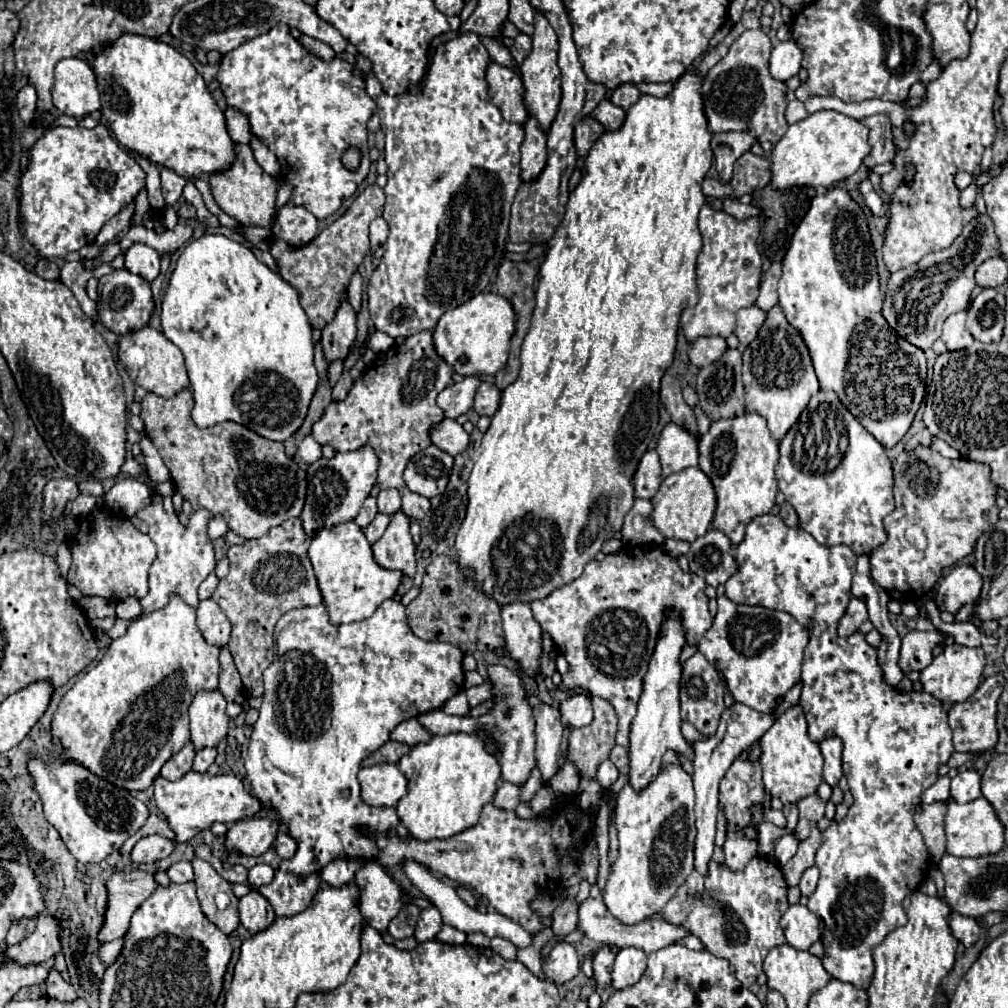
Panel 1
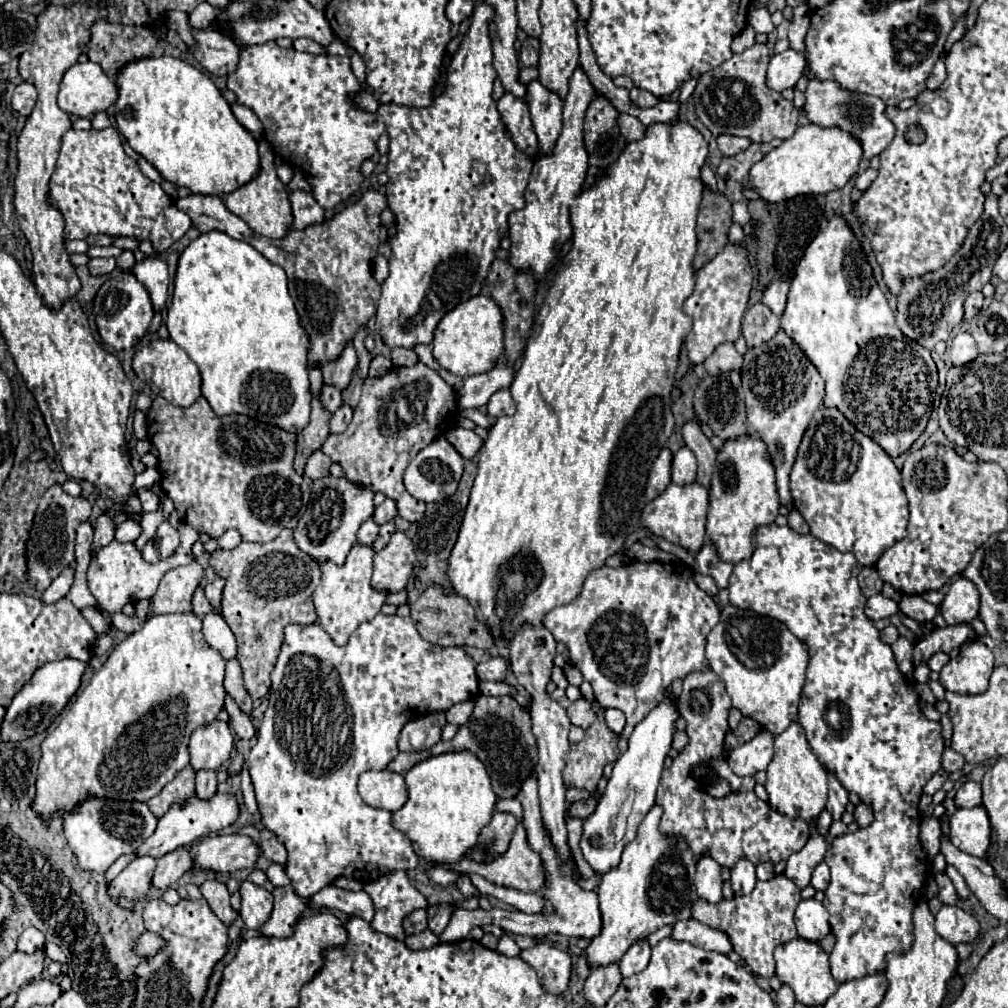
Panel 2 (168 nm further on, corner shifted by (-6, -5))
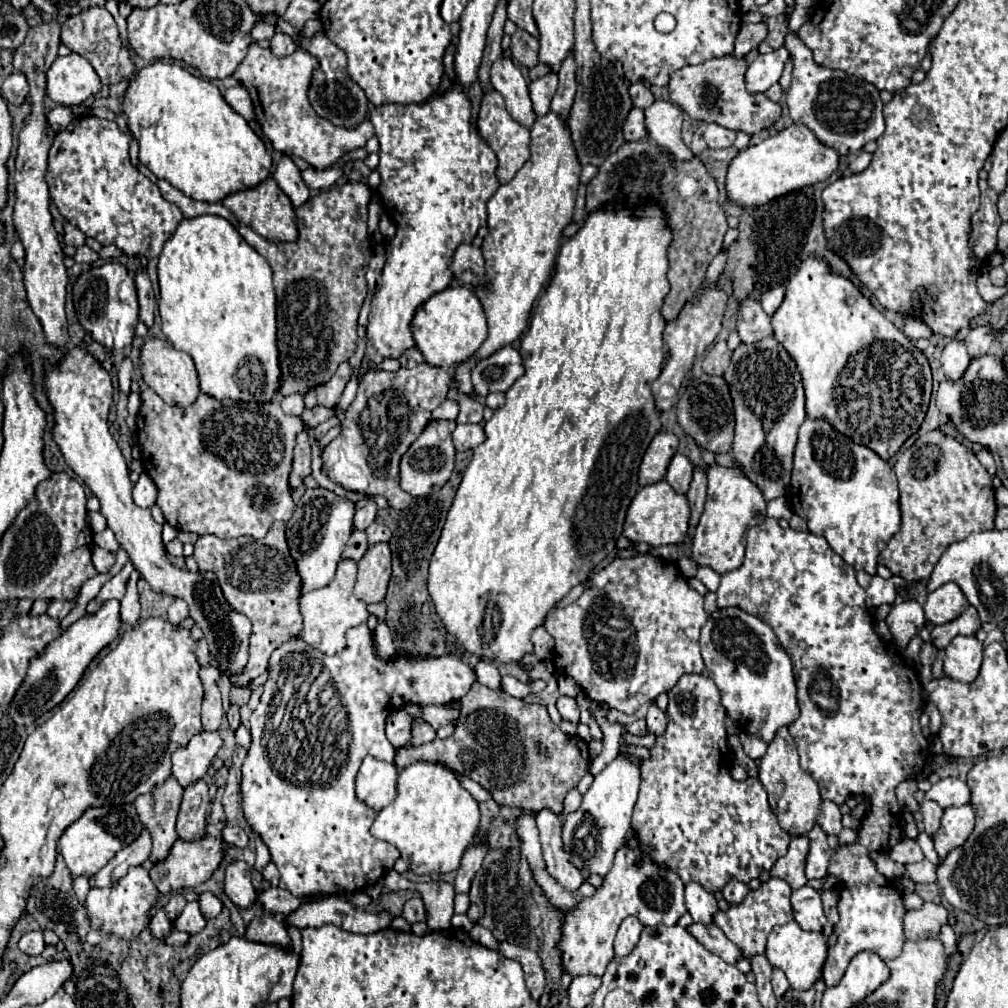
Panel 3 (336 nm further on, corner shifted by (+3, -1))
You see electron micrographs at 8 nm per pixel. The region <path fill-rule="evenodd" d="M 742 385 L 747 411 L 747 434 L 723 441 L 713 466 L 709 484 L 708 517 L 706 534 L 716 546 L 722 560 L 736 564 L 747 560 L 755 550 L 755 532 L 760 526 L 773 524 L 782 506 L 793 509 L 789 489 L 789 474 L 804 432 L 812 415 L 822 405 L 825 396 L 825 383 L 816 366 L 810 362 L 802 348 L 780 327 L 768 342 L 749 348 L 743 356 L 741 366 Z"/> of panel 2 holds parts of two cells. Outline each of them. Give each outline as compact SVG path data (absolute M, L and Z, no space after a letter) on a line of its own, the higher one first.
M782 327L768 342L746 351L741 366L741 378L747 411L747 433L764 440L768 446L770 460L776 469L780 503L793 509L795 505L790 495L789 474L806 427L824 401L824 379L802 348Z
M747 433L723 441L713 466L709 502L706 534L716 546L718 556L731 564L750 558L755 550L756 529L773 524L781 507L776 469L764 440Z

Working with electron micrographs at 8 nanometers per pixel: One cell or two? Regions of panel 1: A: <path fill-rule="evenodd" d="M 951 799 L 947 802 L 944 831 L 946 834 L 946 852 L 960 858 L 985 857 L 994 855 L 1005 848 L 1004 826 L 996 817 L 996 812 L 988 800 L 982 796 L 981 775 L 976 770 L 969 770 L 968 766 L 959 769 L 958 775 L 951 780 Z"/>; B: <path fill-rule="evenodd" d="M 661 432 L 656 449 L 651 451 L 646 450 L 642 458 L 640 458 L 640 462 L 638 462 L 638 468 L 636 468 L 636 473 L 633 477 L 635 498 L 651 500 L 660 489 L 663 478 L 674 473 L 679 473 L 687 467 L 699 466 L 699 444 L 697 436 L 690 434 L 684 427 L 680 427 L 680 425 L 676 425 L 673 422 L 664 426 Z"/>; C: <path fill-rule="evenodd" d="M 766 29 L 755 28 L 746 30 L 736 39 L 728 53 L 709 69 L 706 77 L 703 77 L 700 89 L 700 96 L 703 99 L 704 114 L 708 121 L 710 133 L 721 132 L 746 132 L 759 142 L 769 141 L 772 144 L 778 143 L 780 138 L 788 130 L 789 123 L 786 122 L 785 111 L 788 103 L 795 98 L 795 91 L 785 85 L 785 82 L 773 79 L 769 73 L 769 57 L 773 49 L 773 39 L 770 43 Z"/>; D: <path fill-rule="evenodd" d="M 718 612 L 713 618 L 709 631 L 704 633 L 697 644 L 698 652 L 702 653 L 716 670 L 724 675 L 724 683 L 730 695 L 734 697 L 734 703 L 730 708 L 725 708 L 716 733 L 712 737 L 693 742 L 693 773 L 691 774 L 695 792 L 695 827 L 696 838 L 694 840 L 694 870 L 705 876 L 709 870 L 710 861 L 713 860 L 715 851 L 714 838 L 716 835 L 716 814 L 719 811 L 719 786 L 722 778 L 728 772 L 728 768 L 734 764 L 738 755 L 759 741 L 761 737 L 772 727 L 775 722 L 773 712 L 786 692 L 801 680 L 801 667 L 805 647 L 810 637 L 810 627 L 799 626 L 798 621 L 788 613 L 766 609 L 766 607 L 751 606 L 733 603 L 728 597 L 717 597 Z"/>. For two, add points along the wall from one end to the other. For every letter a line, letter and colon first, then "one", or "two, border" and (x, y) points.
A: two, border (981, 796), (963, 803), (951, 799)
B: two, border (655, 449), (660, 464), (660, 472), (663, 477)
C: one
D: two, border (736, 703), (742, 702), (759, 712), (772, 714)

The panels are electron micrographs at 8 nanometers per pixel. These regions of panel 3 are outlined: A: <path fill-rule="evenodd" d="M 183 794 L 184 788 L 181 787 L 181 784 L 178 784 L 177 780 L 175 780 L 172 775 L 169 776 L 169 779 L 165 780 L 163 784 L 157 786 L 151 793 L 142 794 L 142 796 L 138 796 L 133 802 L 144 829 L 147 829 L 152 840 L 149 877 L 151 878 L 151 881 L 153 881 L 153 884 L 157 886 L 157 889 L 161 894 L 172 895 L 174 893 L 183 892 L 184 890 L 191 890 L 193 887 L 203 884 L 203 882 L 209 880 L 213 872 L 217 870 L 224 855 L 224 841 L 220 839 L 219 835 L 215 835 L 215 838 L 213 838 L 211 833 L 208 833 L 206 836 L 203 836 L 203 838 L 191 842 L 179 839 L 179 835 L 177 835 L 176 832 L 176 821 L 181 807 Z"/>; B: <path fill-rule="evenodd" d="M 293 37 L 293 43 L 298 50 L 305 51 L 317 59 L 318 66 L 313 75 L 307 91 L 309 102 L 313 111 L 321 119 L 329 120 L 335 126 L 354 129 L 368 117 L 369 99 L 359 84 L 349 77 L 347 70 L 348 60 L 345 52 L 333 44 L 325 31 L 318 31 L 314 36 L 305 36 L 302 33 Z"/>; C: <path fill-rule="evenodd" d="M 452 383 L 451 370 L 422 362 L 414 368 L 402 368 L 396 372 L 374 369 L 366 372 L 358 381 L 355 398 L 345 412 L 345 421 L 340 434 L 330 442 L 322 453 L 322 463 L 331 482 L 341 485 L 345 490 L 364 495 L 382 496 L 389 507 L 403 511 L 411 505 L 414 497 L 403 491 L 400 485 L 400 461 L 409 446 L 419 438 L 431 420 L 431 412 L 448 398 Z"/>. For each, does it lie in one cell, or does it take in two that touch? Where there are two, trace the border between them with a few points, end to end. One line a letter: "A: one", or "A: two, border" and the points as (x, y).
A: two, border (178, 839), (170, 846), (162, 859), (149, 864)
B: one
C: one

